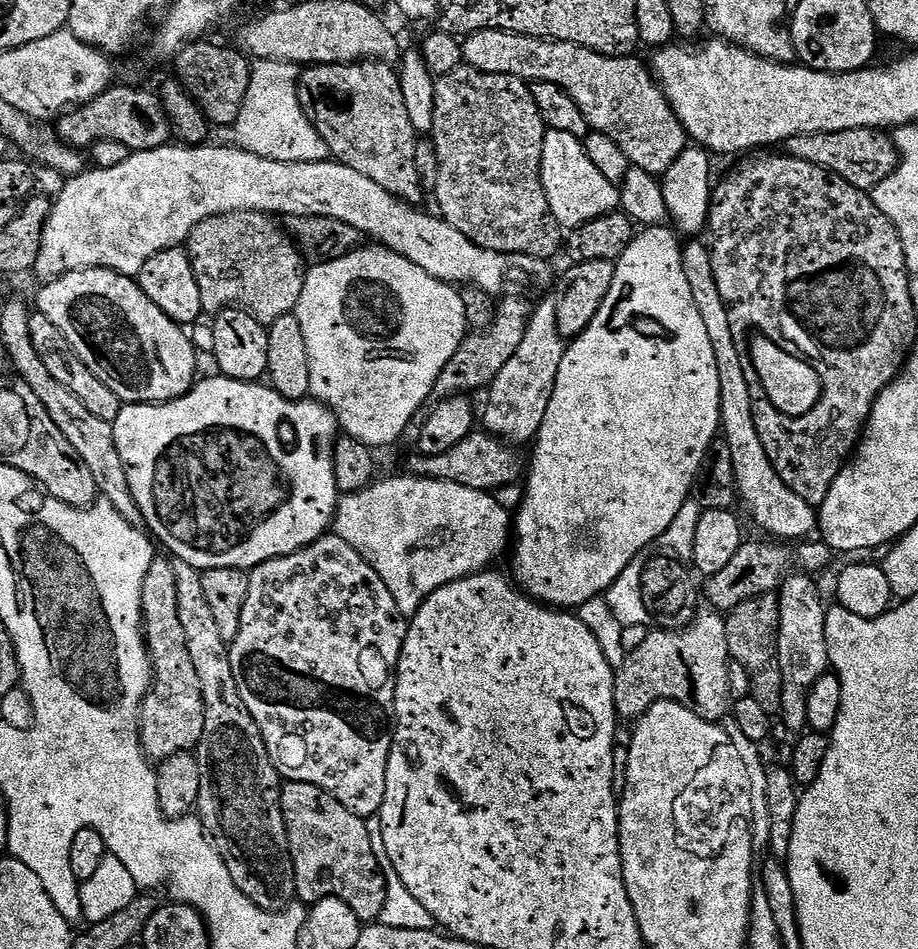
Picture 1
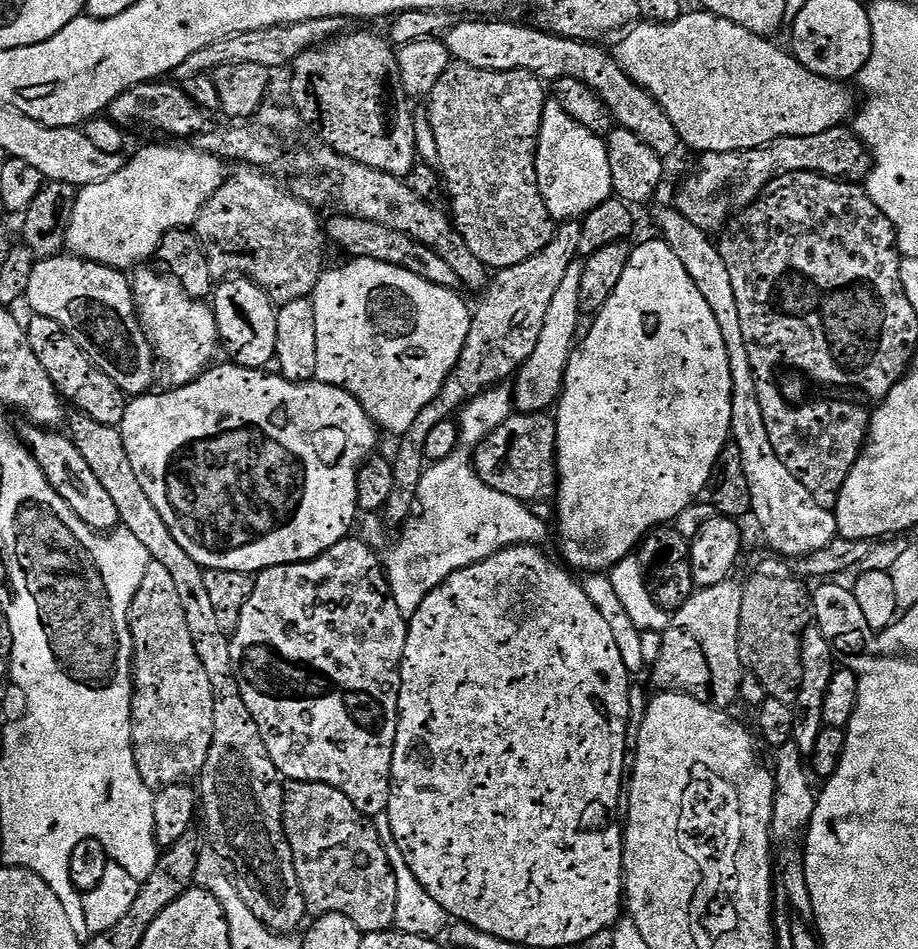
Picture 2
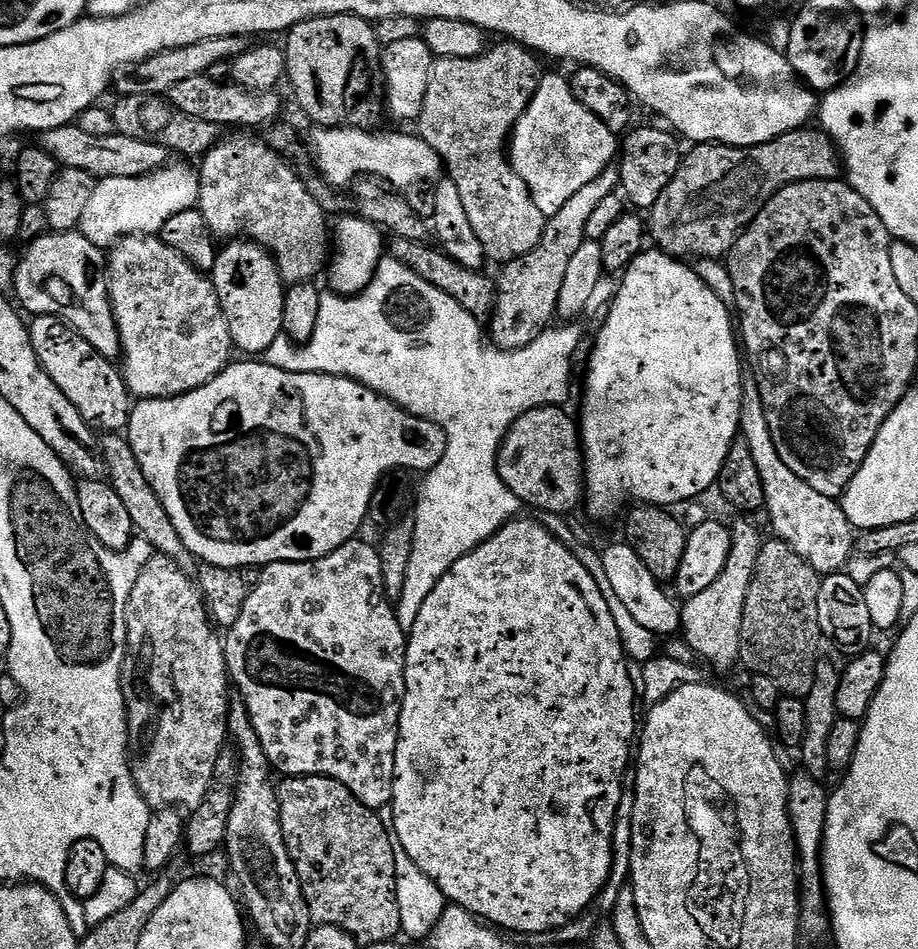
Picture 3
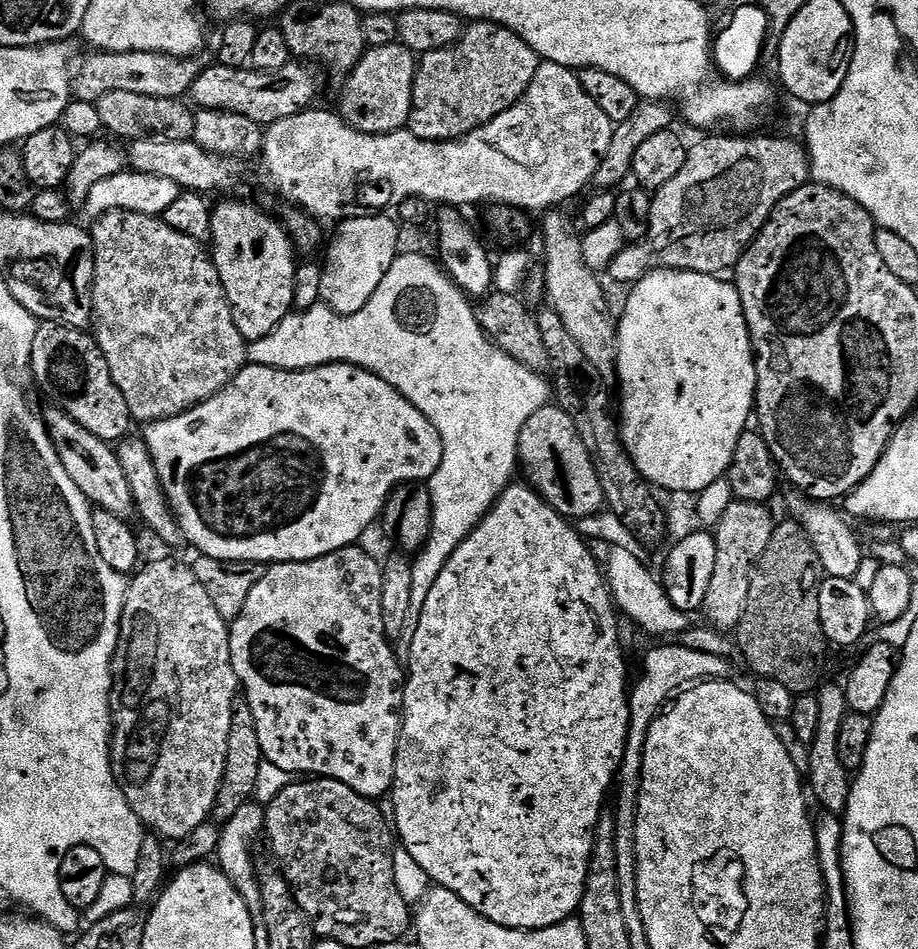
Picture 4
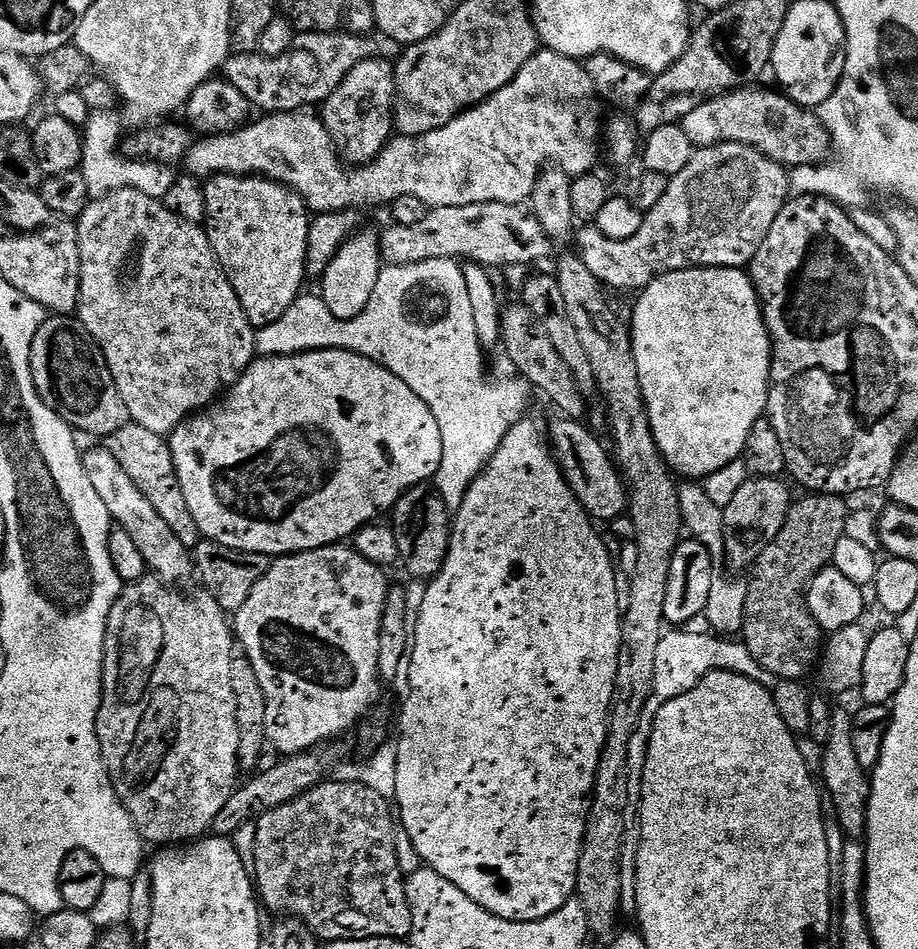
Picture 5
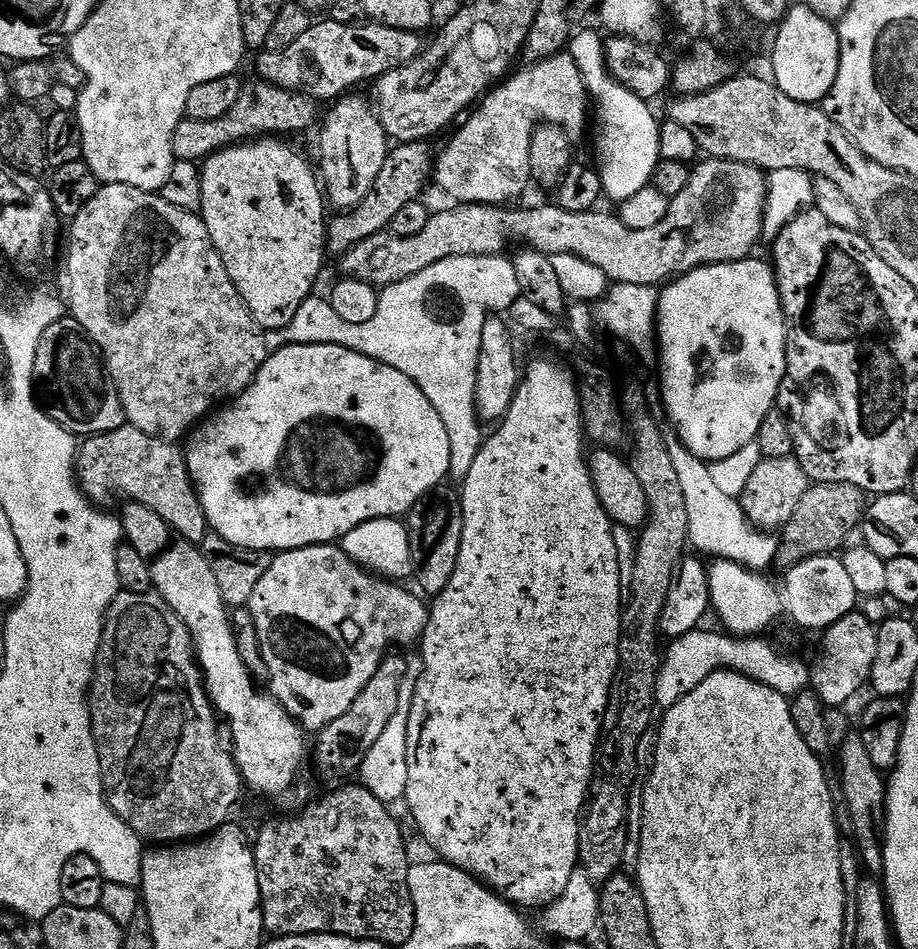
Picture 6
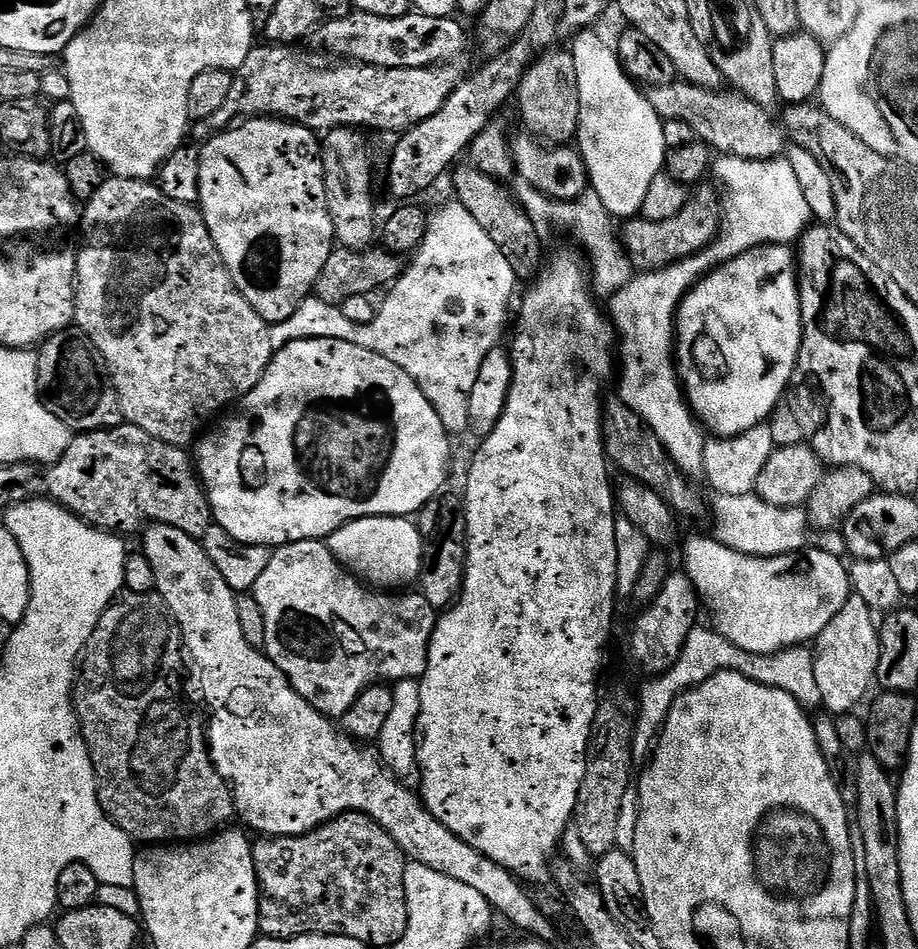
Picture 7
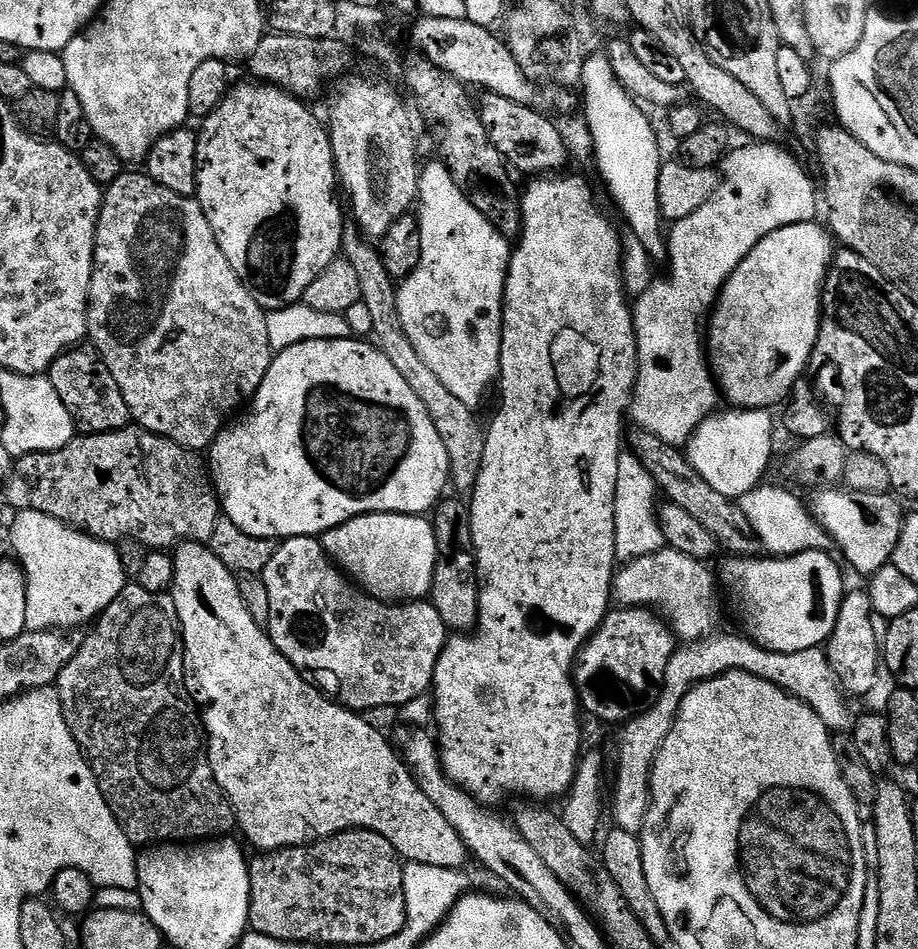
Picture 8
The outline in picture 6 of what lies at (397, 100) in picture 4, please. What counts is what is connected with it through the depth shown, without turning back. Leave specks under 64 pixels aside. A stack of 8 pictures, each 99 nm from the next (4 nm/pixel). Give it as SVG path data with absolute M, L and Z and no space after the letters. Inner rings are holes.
M348 94L335 101L318 128L320 132L320 168L318 176L322 181L326 200L336 210L357 208L370 194L382 165L386 163L390 151L390 141L386 130L375 114L373 105L360 94Z

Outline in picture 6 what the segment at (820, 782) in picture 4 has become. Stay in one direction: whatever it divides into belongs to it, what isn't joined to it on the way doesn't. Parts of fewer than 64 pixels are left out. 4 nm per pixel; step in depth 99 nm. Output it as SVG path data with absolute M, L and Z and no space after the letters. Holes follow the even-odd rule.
M852 734L844 740L844 745L840 748L840 788L838 784L838 792L844 795L844 804L848 807L848 820L852 823L852 828L856 831L856 848L858 859L865 869L868 868L876 874L883 873L884 870L884 845L882 843L882 833L884 831L884 803L887 800L886 793L886 776L878 770L878 766L874 766L874 762L870 762L870 754L866 750L866 746L862 743L859 734Z

